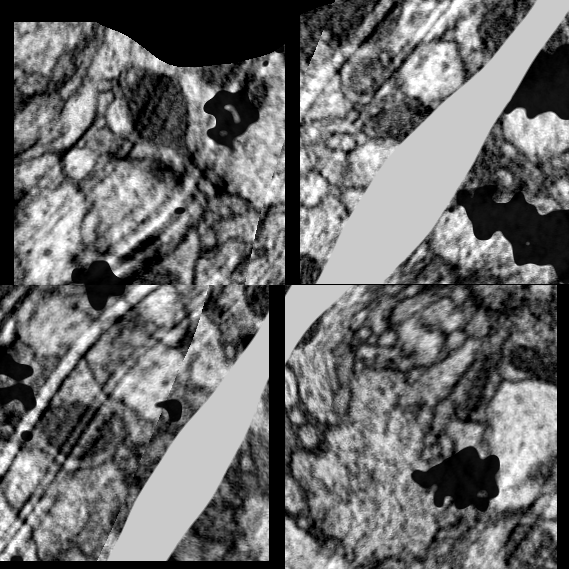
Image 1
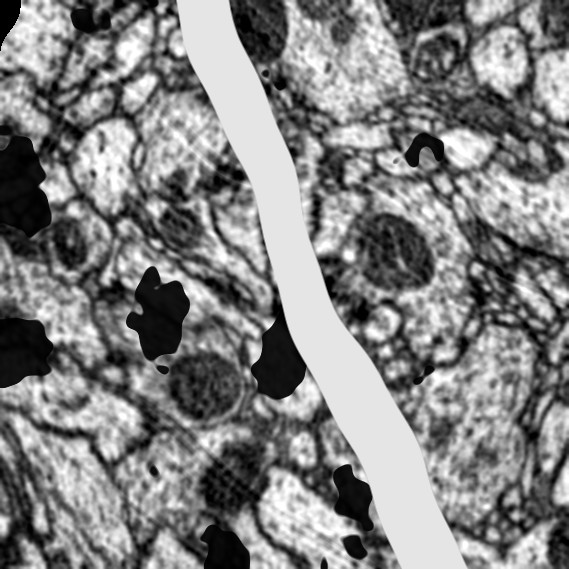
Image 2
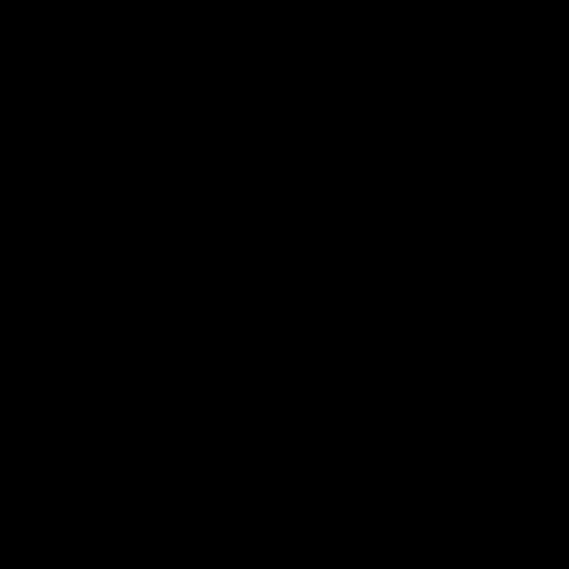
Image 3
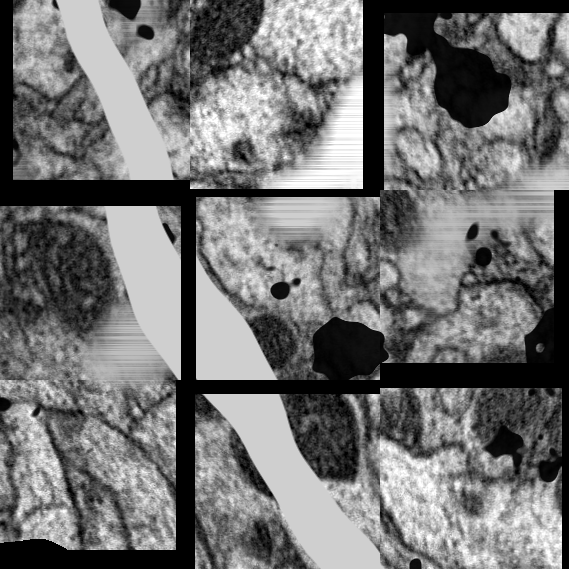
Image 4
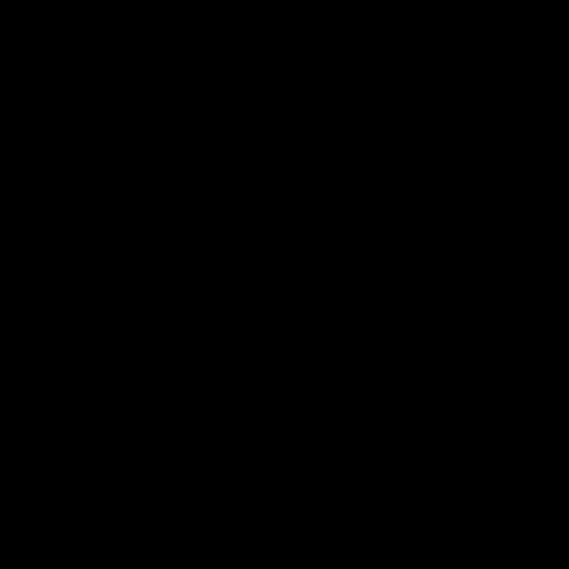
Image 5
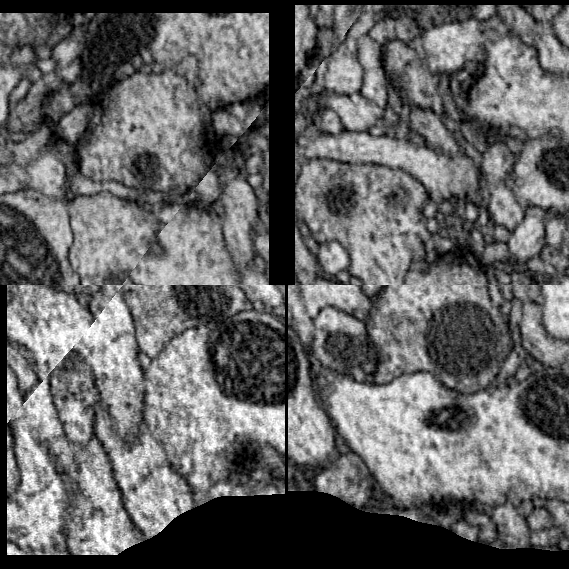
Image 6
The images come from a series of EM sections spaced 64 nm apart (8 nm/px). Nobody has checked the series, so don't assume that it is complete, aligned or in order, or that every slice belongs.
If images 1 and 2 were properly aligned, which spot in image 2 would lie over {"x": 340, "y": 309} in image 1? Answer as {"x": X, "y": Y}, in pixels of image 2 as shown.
{"x": 448, "y": 255}

